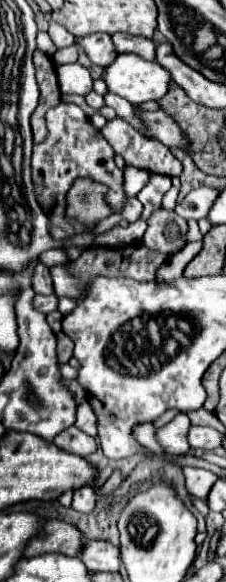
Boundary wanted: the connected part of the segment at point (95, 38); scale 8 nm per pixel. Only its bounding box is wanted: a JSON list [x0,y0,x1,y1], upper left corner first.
[79,33,119,67]

